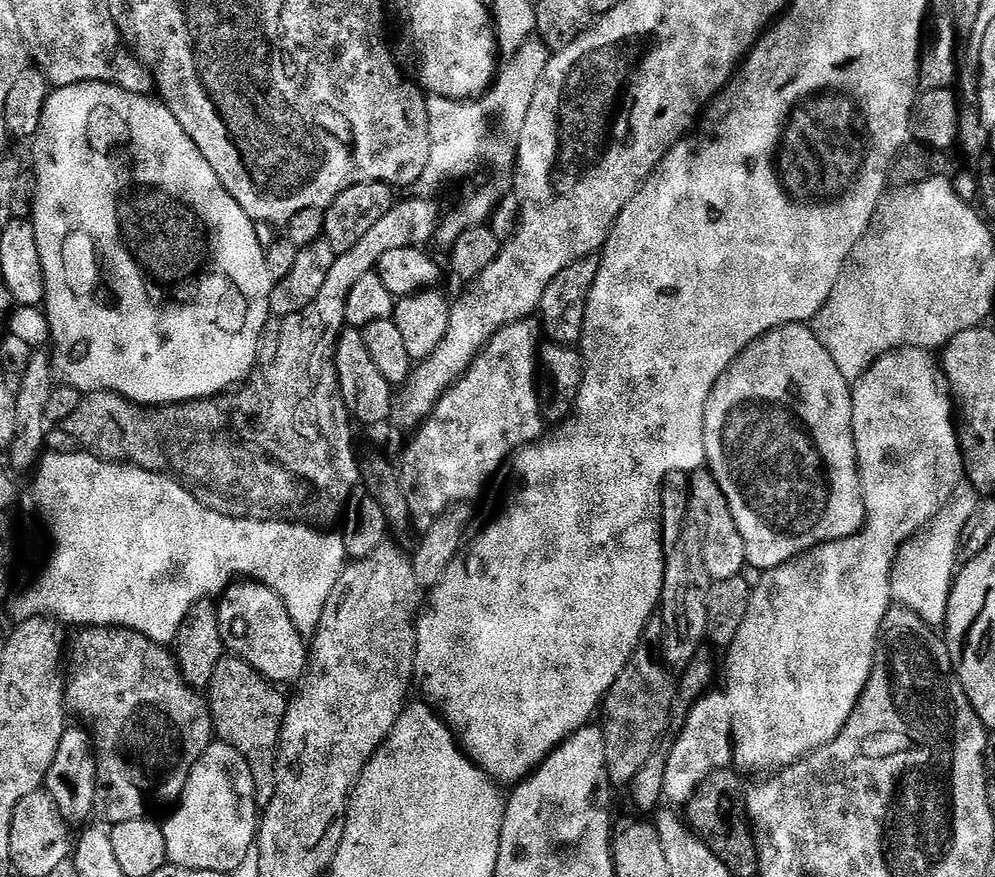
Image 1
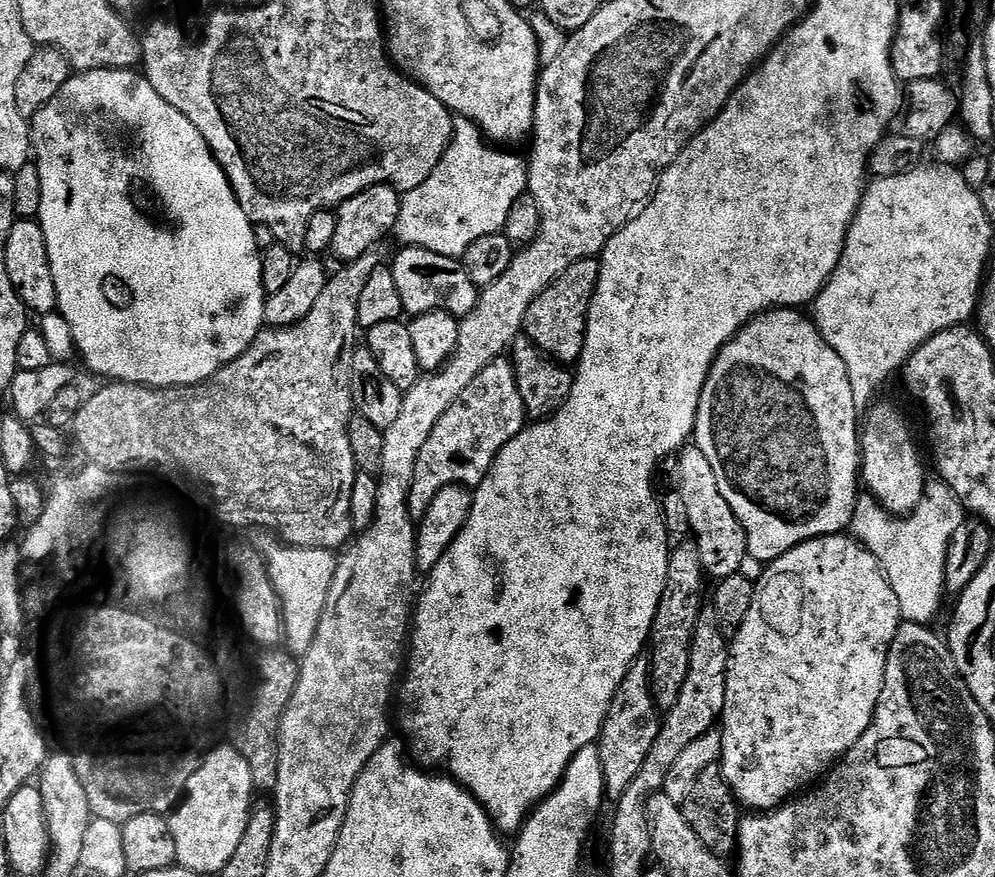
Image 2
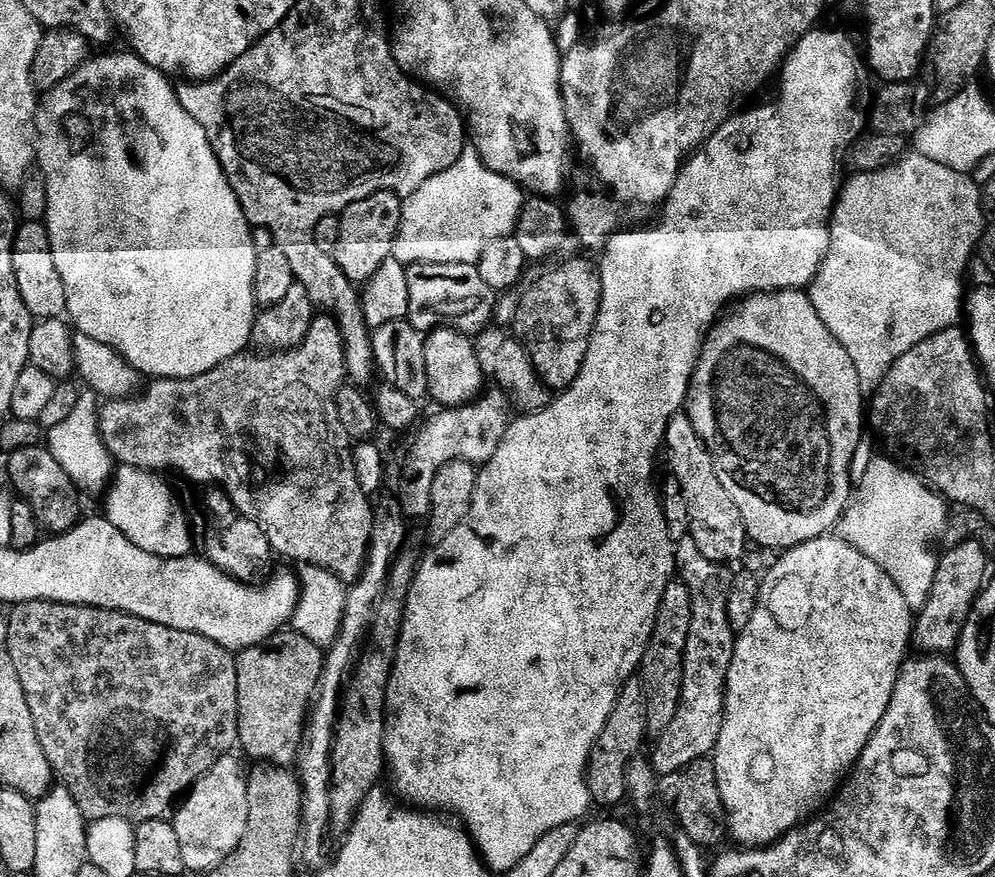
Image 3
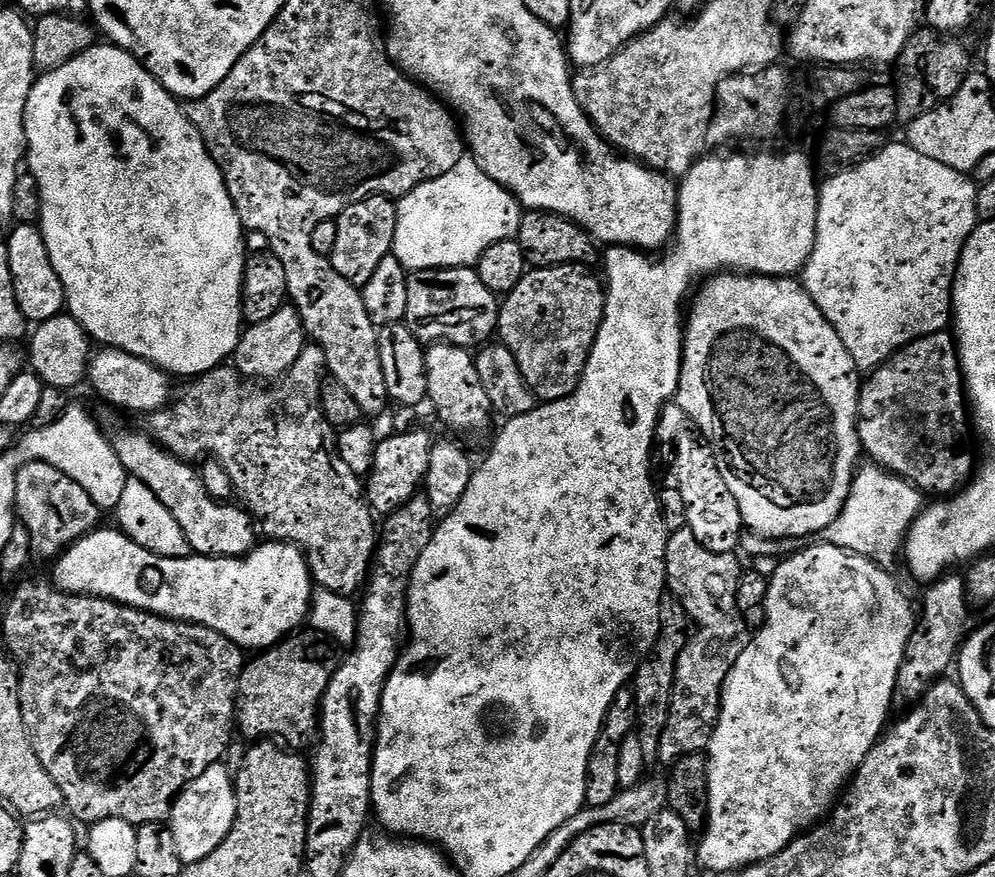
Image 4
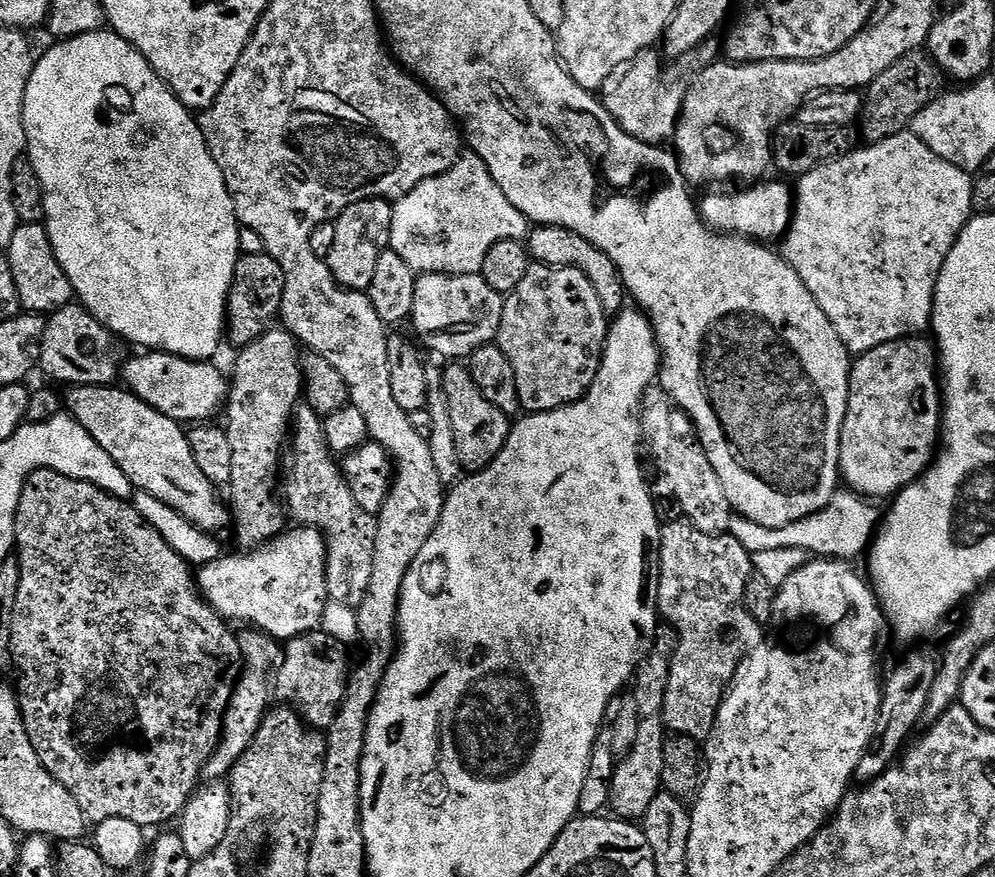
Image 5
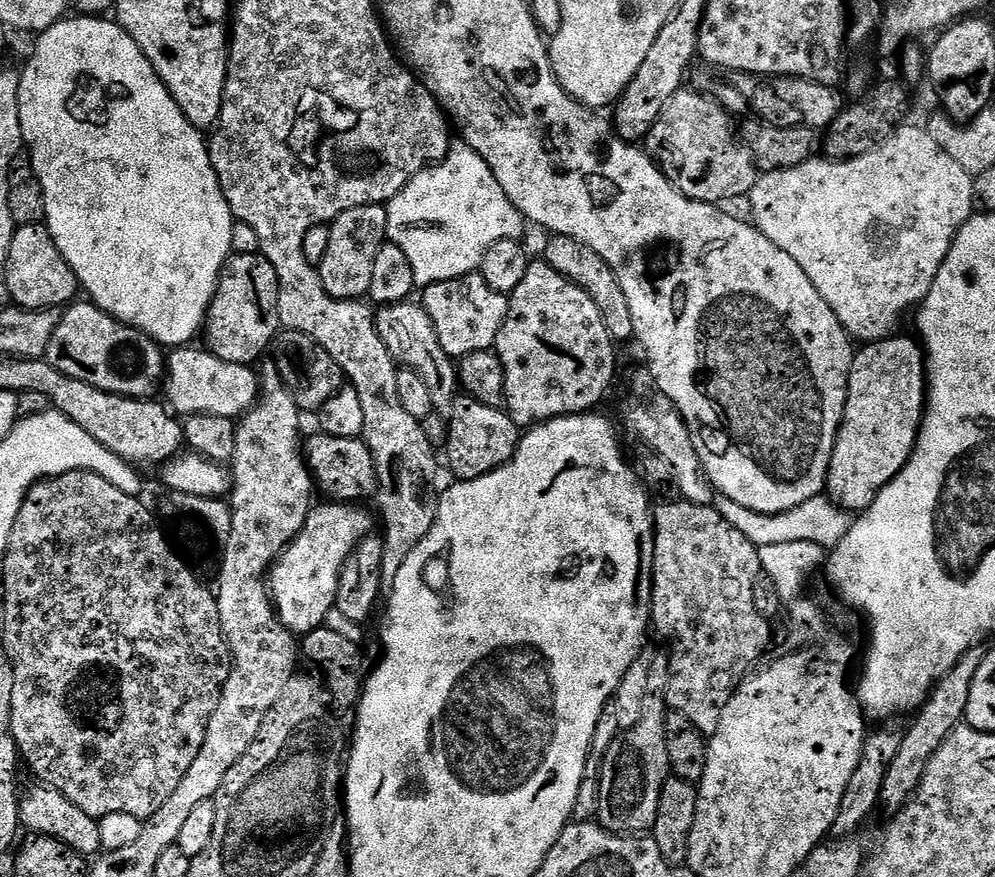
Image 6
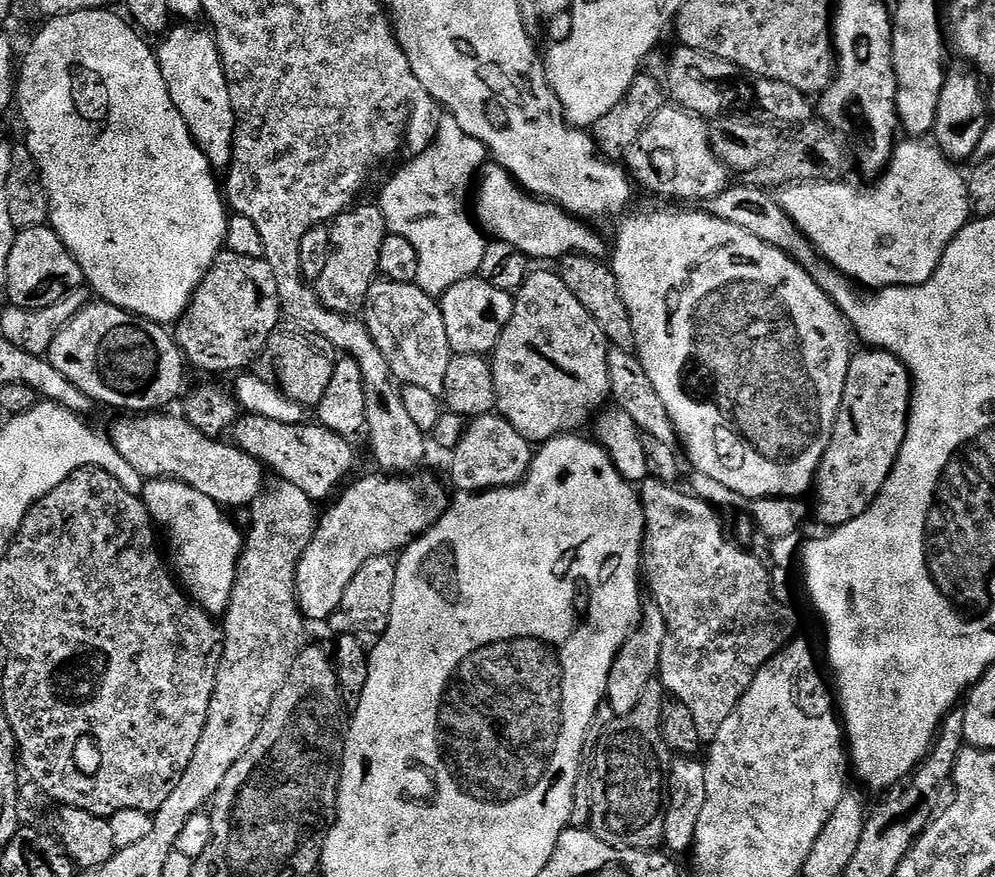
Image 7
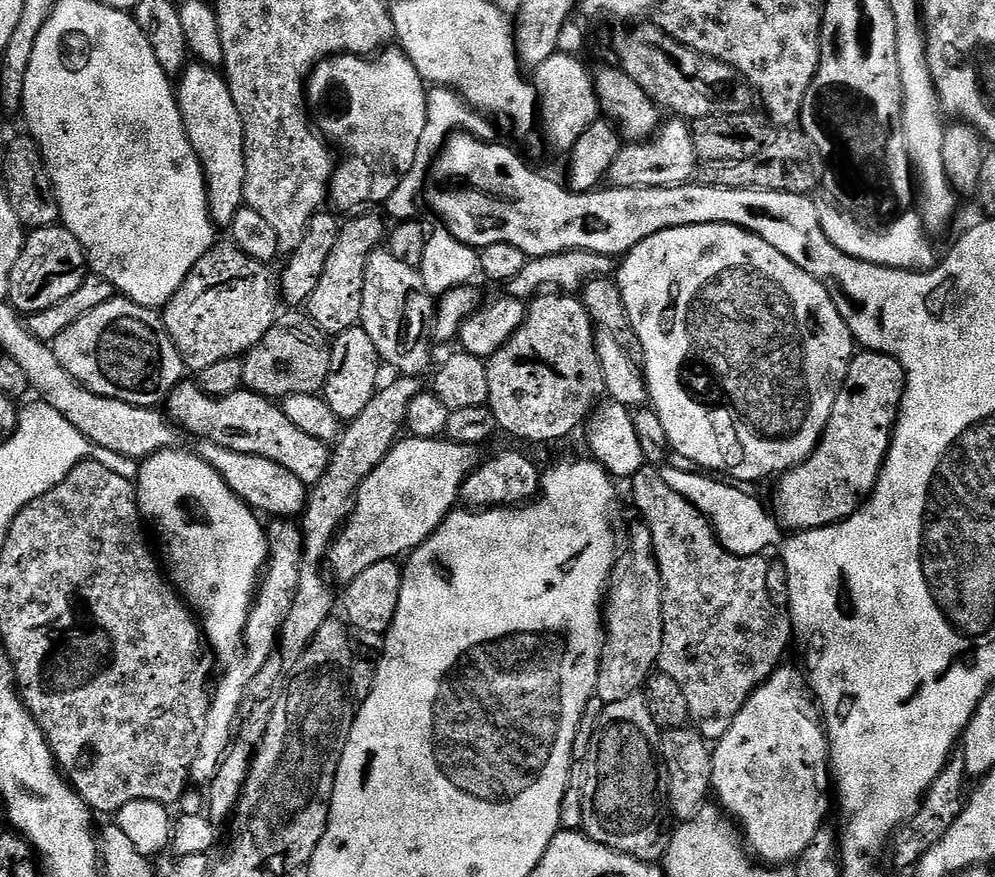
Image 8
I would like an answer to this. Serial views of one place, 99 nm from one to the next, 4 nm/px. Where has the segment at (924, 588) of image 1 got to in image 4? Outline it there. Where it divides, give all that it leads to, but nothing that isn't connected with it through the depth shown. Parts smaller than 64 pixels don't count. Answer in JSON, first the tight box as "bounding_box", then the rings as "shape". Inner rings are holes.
{"bounding_box":[822,462,926,570],"shape":[[[868,462],[853,475],[850,494],[834,522],[822,534],[825,544],[833,544],[847,552],[853,552],[856,556],[861,556],[867,560],[873,560],[875,564],[889,570],[895,569],[897,560],[901,559],[904,550],[904,541],[908,539],[908,532],[920,516],[925,507],[926,500],[919,488],[915,488],[909,480],[902,479],[901,476],[893,476],[891,472],[886,472],[882,468],[877,468],[875,464]]]}

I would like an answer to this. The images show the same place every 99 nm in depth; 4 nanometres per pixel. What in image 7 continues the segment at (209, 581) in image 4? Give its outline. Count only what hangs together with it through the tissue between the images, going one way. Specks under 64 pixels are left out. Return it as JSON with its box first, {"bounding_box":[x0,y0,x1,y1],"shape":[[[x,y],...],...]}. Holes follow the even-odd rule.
{"bounding_box":[296,474,446,621],"shape":[[[379,474],[380,476],[364,476],[361,480],[353,479],[339,493],[340,500],[333,499],[327,505],[328,509],[323,509],[322,515],[319,517],[316,532],[312,535],[310,546],[306,546],[306,550],[300,559],[300,565],[296,571],[296,598],[300,601],[300,610],[304,613],[309,621],[324,620],[327,621],[335,612],[341,611],[340,603],[342,602],[342,594],[346,594],[346,586],[350,586],[350,581],[358,574],[358,570],[362,570],[362,566],[366,566],[368,560],[379,560],[387,557],[389,554],[399,553],[408,547],[417,536],[424,535],[441,516],[444,515],[446,507],[446,496],[444,500],[444,488],[432,476],[420,476],[421,474]]]}

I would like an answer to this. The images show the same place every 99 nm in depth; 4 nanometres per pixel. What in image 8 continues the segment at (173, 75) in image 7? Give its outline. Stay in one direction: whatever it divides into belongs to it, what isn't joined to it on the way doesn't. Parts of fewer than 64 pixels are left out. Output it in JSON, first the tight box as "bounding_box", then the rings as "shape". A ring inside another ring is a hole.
{"bounding_box":[175,62,246,229],"shape":[[[192,62],[179,75],[175,93],[190,146],[204,167],[208,213],[212,216],[212,223],[217,229],[231,229],[235,215],[245,207],[246,150],[242,118],[238,114],[238,106],[234,106],[228,81],[217,69]]]}

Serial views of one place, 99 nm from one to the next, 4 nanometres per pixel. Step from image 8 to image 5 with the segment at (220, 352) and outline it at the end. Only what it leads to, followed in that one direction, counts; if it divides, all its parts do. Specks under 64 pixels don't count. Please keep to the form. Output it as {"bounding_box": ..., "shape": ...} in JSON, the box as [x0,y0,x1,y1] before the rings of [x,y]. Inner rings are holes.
{"bounding_box":[226,255,284,346],"shape":[[[241,255],[236,264],[232,288],[228,292],[228,311],[226,313],[226,336],[233,340],[236,346],[243,346],[254,342],[269,328],[279,317],[284,293],[284,275],[282,266],[273,256]]]}

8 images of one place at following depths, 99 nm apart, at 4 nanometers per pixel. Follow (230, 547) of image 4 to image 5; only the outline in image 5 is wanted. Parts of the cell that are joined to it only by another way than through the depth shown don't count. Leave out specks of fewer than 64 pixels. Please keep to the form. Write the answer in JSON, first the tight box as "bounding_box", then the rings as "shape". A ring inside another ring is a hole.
{"bounding_box":[62,384,230,534],"shape":[[[78,384],[69,387],[62,396],[63,407],[67,415],[77,420],[86,430],[86,434],[90,434],[90,438],[94,438],[94,442],[98,442],[98,446],[102,446],[102,450],[106,450],[110,458],[114,458],[118,470],[122,470],[122,474],[130,478],[137,493],[145,492],[158,498],[160,502],[166,502],[168,506],[178,510],[182,518],[186,518],[203,532],[220,534],[224,527],[229,527],[230,508],[225,501],[224,504],[220,501],[220,496],[216,493],[219,492],[217,485],[212,484],[210,478],[202,474],[202,470],[198,470],[198,462],[194,462],[194,450],[190,450],[185,425],[159,413],[128,388],[116,387],[107,384]]]}

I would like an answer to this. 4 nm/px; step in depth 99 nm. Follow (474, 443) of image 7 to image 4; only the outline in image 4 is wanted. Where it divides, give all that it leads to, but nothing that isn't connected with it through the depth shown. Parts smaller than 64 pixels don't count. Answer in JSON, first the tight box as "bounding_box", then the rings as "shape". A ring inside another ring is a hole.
{"bounding_box":[425,344,494,436],"shape":[[[433,344],[425,351],[428,400],[436,407],[440,420],[464,436],[480,436],[494,421],[490,398],[478,379],[475,355],[456,344]]]}

